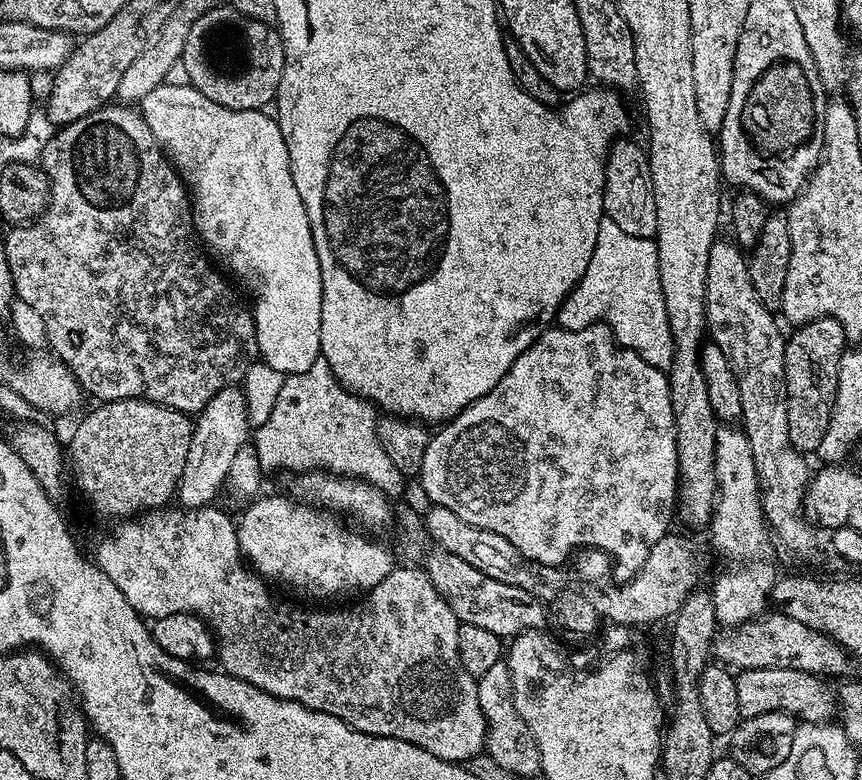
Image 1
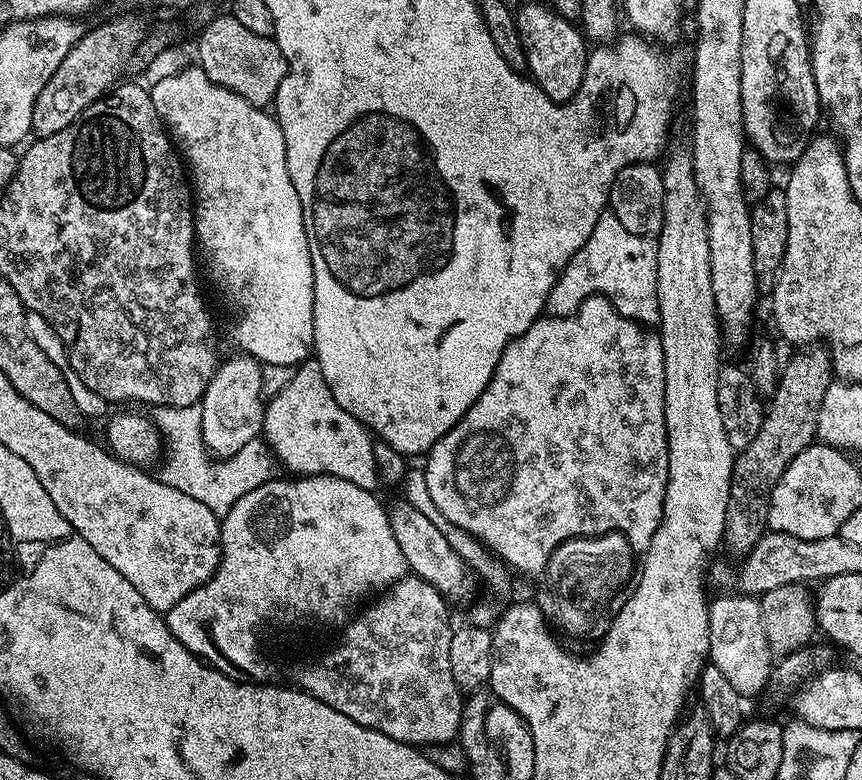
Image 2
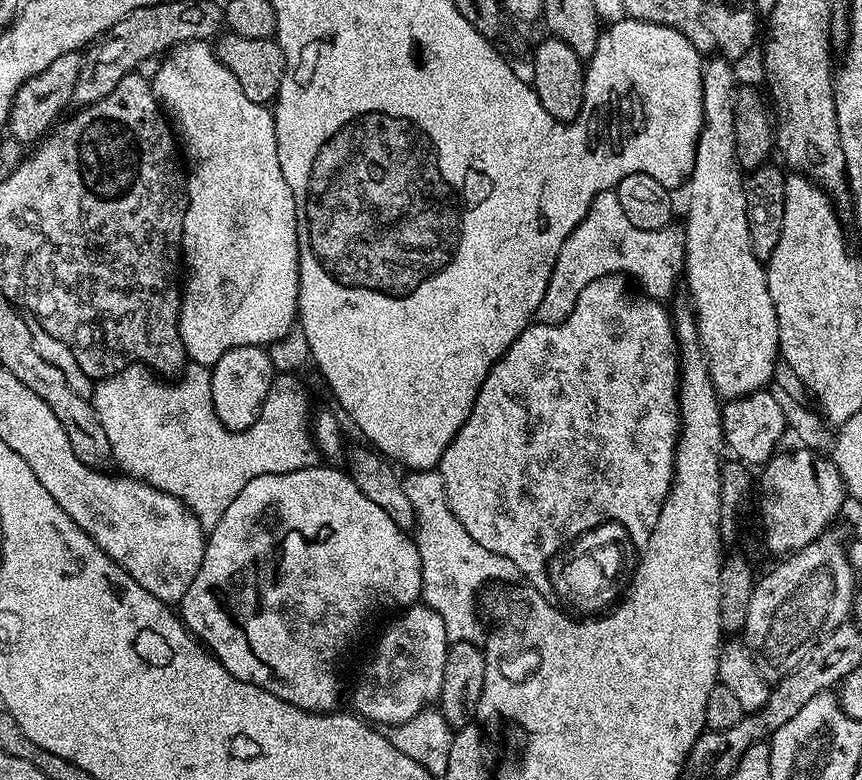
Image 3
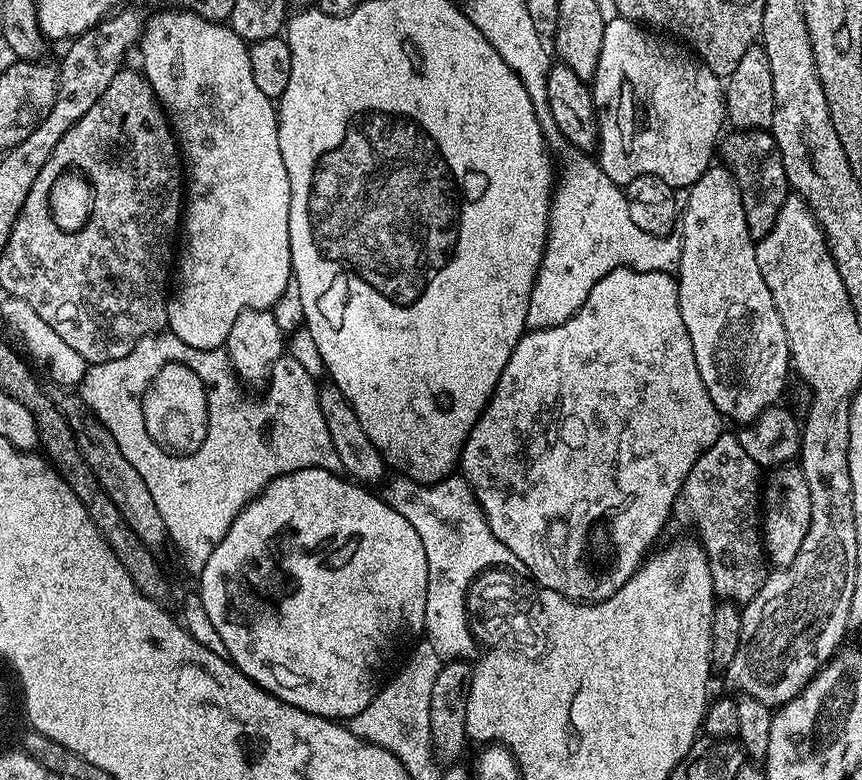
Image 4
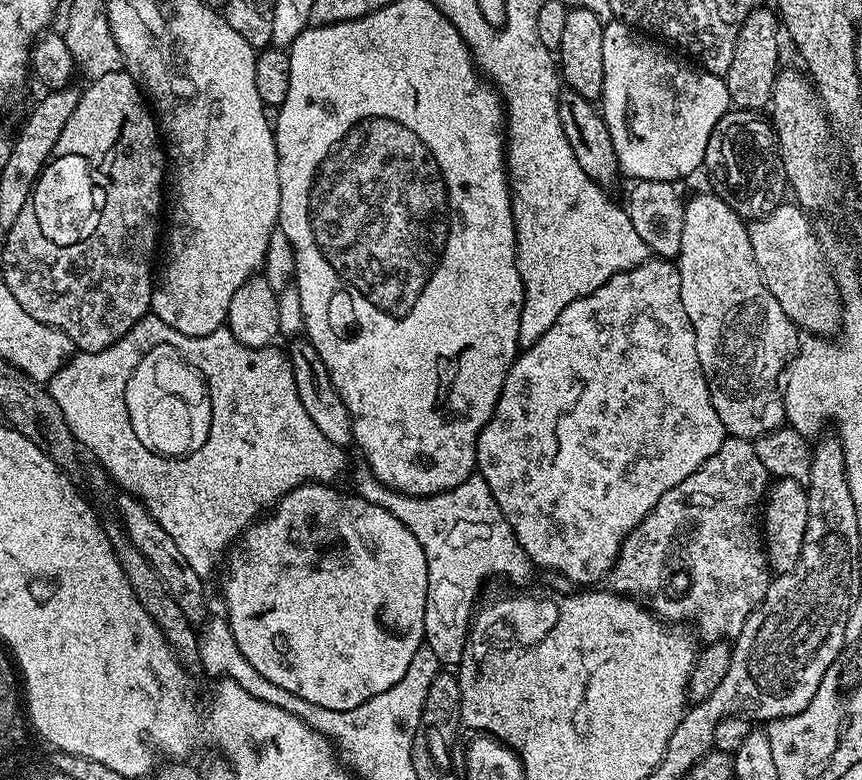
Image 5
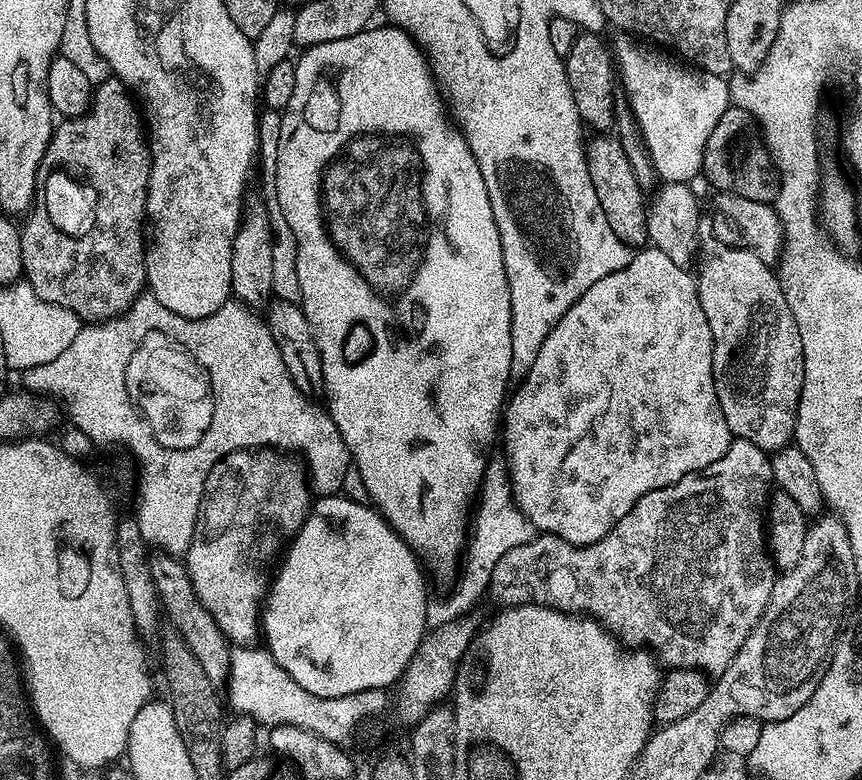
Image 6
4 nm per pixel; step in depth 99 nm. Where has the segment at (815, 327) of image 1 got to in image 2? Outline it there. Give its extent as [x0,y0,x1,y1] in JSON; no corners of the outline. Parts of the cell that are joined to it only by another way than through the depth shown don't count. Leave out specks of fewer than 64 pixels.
[722,346,834,552]

